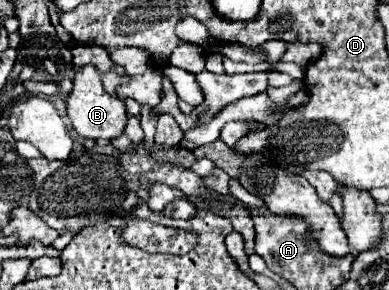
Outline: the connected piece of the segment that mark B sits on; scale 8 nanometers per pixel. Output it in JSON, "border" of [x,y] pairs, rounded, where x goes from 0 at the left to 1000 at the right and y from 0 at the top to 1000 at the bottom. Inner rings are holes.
{"border":[[[219,224],[198,245],[188,272],[188,314],[172,328],[172,397],[208,472],[229,479],[296,479],[316,459],[326,424],[321,355],[301,328],[280,328],[265,307],[254,245],[239,224]]]}

